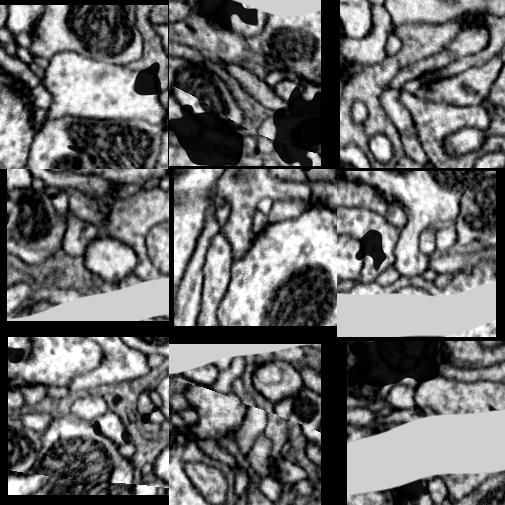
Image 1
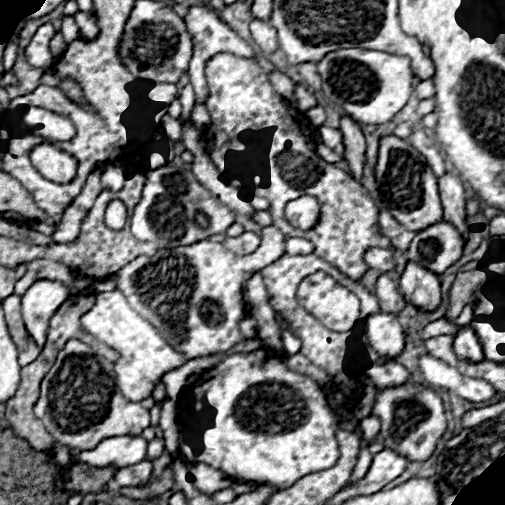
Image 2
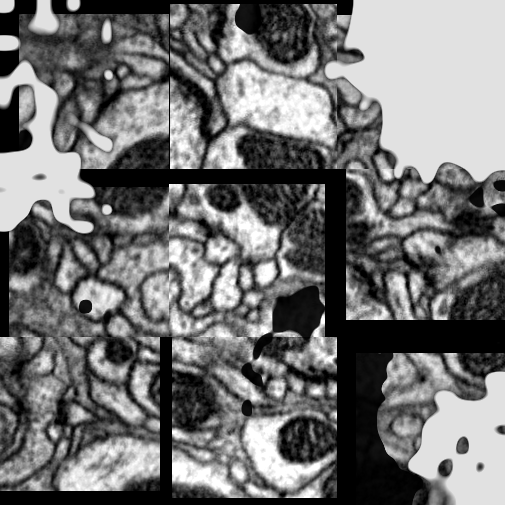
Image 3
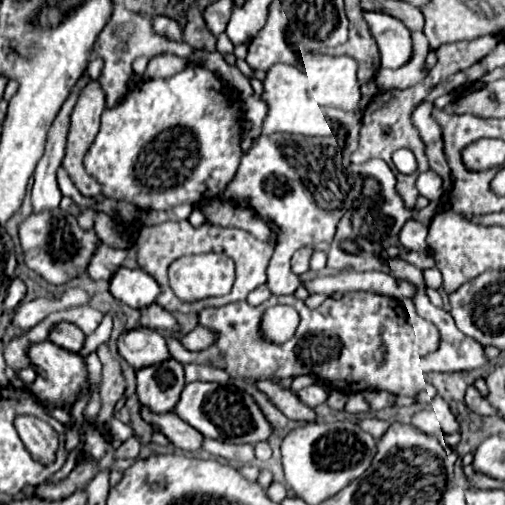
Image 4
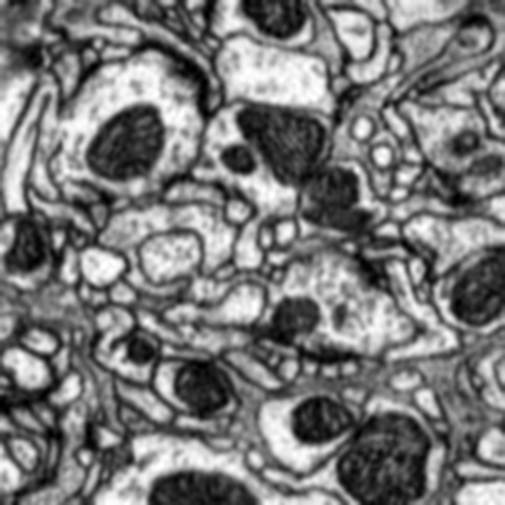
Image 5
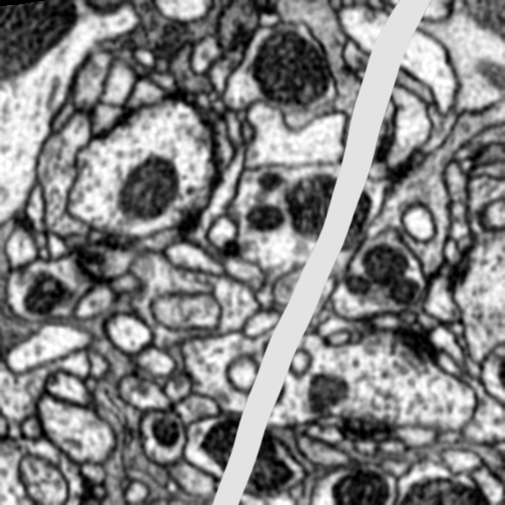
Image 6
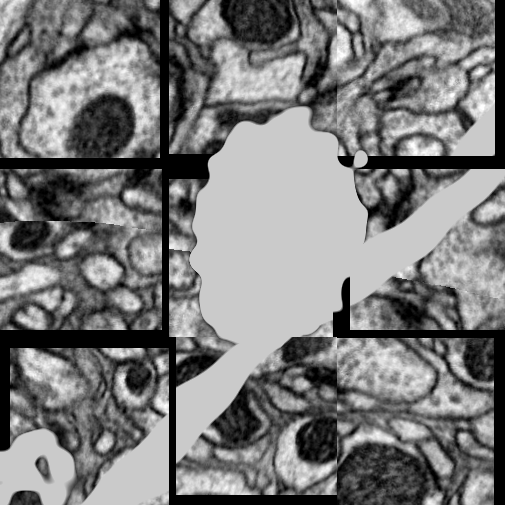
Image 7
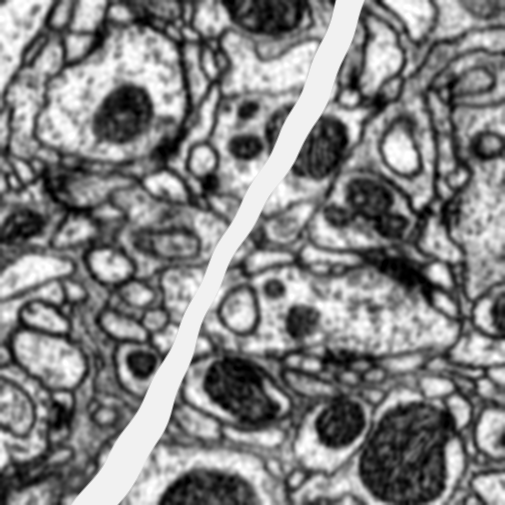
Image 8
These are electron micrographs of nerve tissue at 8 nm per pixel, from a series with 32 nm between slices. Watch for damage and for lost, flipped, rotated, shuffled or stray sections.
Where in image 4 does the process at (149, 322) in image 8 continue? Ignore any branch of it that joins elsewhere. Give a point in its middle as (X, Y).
(202, 339)

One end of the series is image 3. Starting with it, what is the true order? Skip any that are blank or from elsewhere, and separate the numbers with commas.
3, 5, 1, 4, 2, 7, 6, 8

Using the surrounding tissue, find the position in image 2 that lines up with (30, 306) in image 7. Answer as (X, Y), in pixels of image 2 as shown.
(459, 353)

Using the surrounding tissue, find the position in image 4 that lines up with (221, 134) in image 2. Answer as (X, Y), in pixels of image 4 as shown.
(395, 321)

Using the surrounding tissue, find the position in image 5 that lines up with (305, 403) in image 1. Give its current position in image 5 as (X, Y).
(141, 349)

